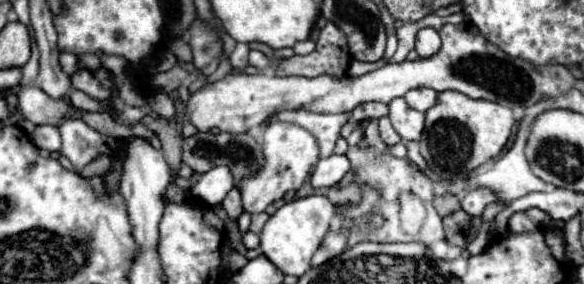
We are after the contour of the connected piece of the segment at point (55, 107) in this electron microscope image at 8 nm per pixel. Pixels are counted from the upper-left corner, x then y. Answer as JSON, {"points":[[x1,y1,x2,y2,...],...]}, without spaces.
{"points":[[24,86,18,92,18,110,32,124,58,124,60,116,66,114,78,118,78,114,72,112,64,100,52,100,36,86]]}

